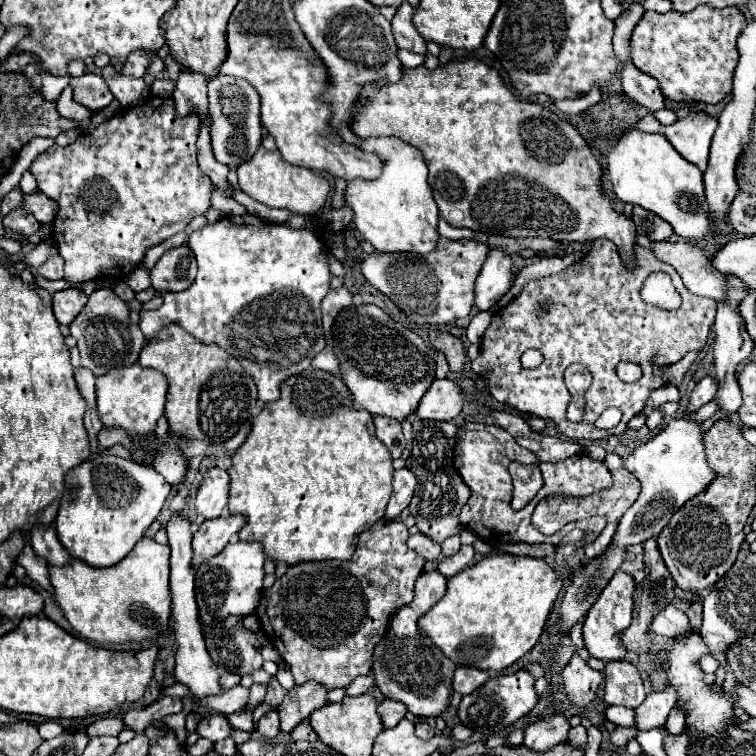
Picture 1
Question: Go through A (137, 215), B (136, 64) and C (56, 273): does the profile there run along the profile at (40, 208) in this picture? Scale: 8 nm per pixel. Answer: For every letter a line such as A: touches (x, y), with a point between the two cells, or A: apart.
A: touches (54, 200)
B: apart
C: apart

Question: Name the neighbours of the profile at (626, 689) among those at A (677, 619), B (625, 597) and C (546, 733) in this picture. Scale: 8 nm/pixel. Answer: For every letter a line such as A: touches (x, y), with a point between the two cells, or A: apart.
A: apart
B: touches (615, 660)
C: apart

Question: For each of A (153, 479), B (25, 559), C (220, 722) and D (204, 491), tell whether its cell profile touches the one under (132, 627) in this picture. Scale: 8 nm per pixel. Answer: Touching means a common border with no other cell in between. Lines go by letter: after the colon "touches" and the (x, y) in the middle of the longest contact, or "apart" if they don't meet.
A: touches (107, 567)
B: touches (51, 581)
C: apart
D: apart

